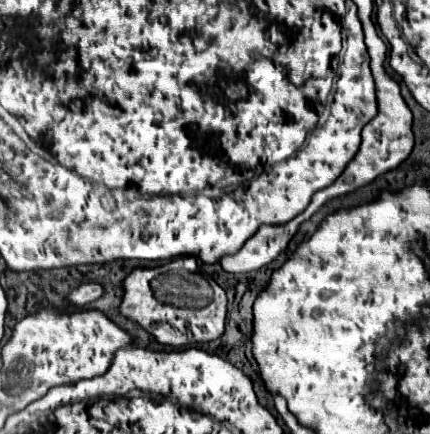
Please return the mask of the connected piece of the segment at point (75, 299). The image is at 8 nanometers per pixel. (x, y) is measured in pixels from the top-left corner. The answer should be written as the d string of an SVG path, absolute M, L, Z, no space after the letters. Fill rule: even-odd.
M80 284L78 288L74 288L74 290L66 296L66 300L68 300L70 306L82 308L82 306L94 302L96 298L100 298L102 292L104 292L104 290L102 290L100 284Z

